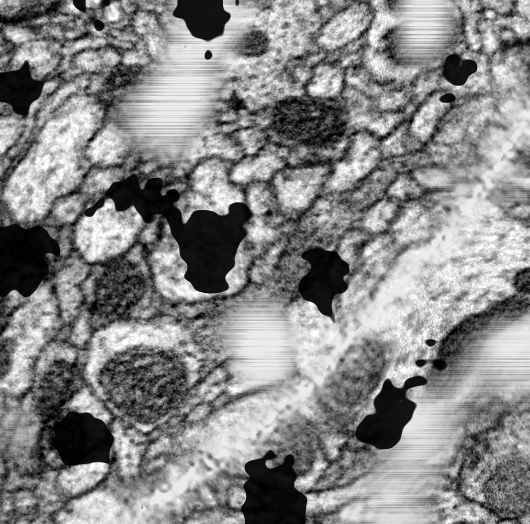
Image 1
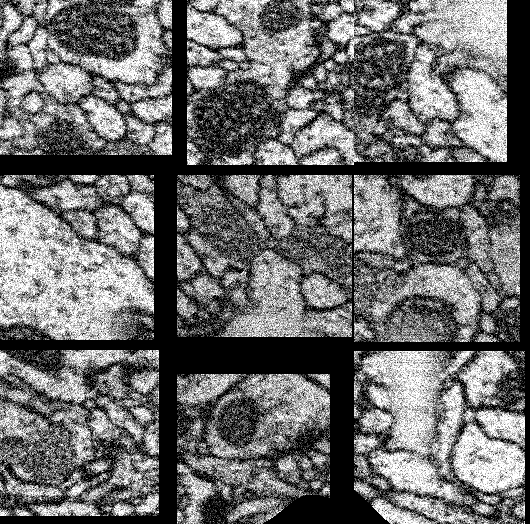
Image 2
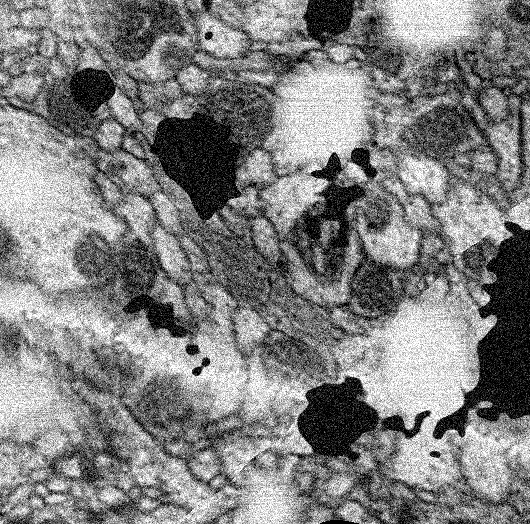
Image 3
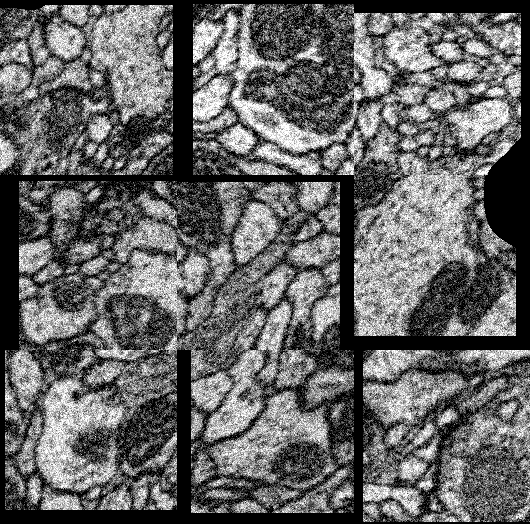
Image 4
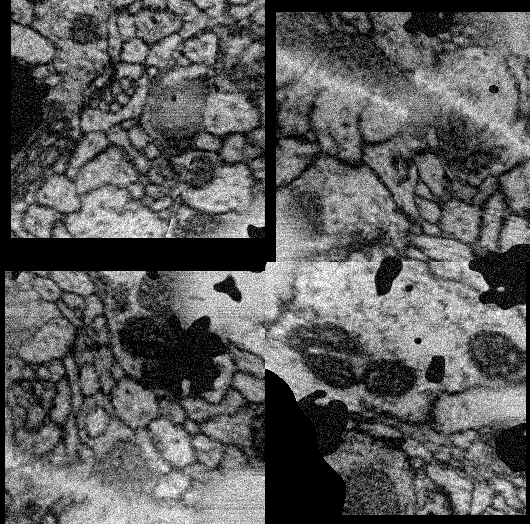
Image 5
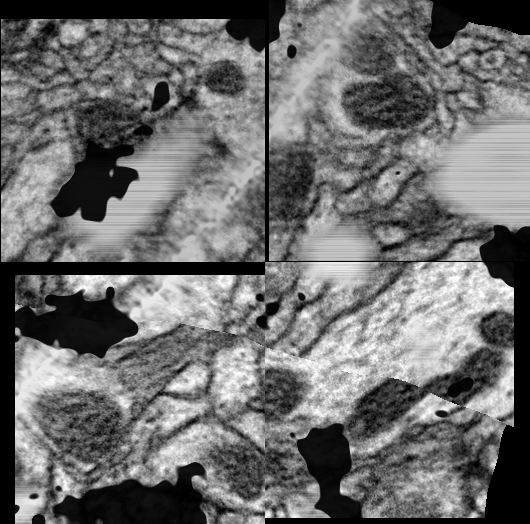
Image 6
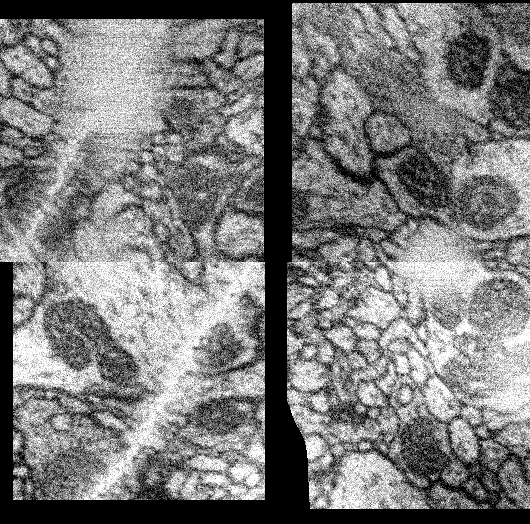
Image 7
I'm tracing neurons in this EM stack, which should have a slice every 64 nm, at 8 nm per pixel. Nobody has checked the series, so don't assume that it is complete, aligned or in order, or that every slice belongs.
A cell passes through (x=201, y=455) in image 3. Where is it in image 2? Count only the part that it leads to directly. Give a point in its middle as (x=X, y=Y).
(x=288, y=466)

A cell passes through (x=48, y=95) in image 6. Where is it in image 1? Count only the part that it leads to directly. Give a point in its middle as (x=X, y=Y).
(x=93, y=61)

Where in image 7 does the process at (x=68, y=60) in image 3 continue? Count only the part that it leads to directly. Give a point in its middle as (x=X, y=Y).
(x=419, y=370)

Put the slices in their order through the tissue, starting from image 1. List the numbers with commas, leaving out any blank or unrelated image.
1, 6, 2, 5, 7, 4, 3

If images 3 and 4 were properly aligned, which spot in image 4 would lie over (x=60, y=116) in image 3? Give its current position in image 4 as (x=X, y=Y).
(x=380, y=181)

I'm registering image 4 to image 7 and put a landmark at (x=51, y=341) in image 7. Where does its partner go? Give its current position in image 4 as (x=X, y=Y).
(x=494, y=290)

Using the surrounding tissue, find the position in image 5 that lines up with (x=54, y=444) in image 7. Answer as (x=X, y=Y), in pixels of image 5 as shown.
(x=337, y=464)

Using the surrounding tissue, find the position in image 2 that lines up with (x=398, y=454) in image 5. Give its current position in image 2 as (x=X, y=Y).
(x=43, y=422)

